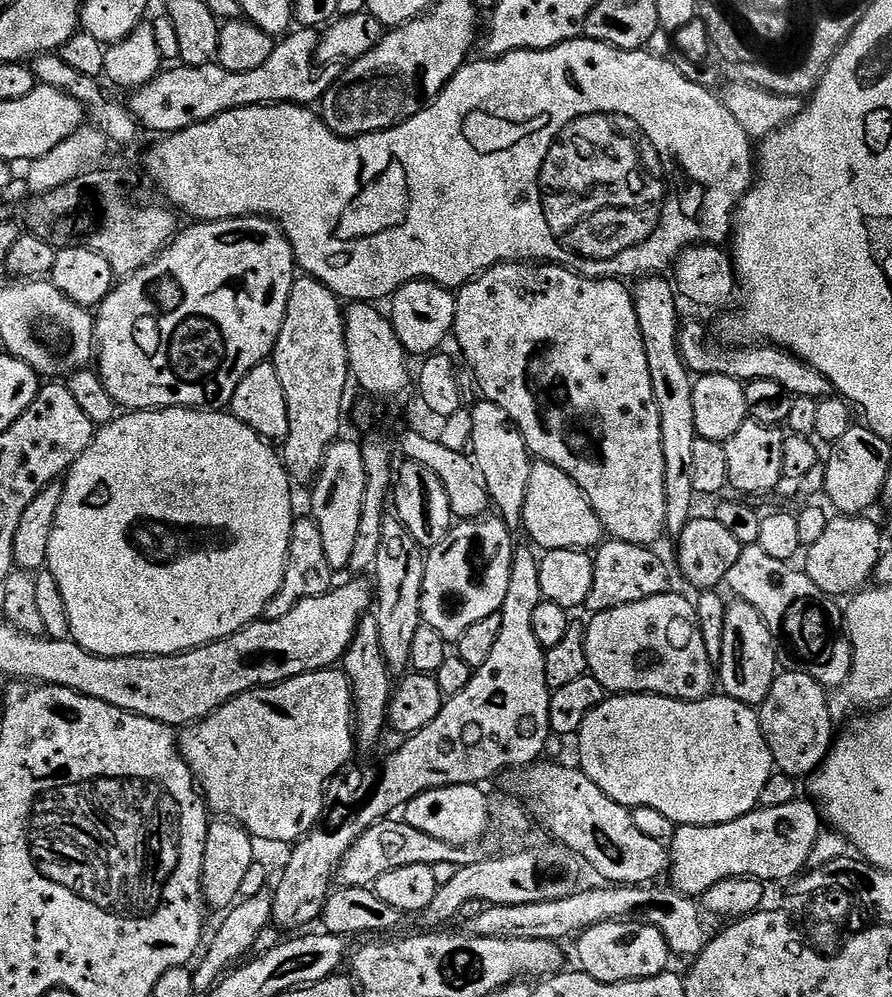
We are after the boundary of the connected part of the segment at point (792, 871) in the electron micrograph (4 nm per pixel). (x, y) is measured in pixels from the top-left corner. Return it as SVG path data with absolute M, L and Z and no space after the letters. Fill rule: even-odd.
M797 798L785 805L773 808L757 806L742 818L725 824L685 824L675 829L676 837L670 843L671 887L685 896L703 897L710 886L723 880L735 880L738 876L751 876L761 882L768 880L791 881L808 868L810 852L822 831L822 813L811 799Z

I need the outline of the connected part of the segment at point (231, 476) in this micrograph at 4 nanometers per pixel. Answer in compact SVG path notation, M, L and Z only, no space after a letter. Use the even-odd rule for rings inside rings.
M154 408L151 410L132 410L127 414L117 415L110 424L103 425L95 433L92 444L78 457L75 464L68 469L66 479L62 484L60 493L60 505L56 511L56 526L50 534L50 546L48 547L48 563L46 571L54 574L54 582L58 582L58 590L62 590L62 602L66 602L66 614L68 615L68 630L70 639L78 646L82 646L93 656L178 656L182 652L188 652L192 648L200 648L203 644L212 644L215 640L221 640L227 636L233 636L238 630L242 630L248 624L261 619L268 608L268 603L277 595L281 595L284 587L284 571L288 569L288 551L290 550L290 538L292 537L292 488L293 481L284 468L283 459L278 455L271 443L263 440L250 426L246 426L239 418L224 410L201 410L198 408Z

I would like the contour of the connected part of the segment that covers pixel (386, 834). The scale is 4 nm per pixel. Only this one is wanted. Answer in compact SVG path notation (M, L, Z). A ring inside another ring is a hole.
M385 818L377 824L370 825L362 835L350 846L342 858L338 880L346 888L372 888L382 874L389 870L399 870L402 866L430 866L433 868L440 862L454 862L459 868L470 866L474 862L485 859L485 845L451 844L438 838L430 838L430 834L422 834L422 830L414 830L414 826L405 824L400 818Z

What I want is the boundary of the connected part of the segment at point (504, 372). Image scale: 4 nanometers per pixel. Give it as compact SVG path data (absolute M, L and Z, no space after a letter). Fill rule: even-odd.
M509 262L495 264L468 281L455 293L456 317L452 332L466 363L476 375L476 384L484 391L483 399L496 403L510 416L525 440L528 451L537 461L558 466L584 492L593 512L613 540L631 544L655 545L655 540L665 535L666 529L666 458L662 454L662 426L658 418L658 402L650 382L650 366L646 362L646 346L634 310L633 293L616 280L587 280L568 268L559 268L556 262Z

